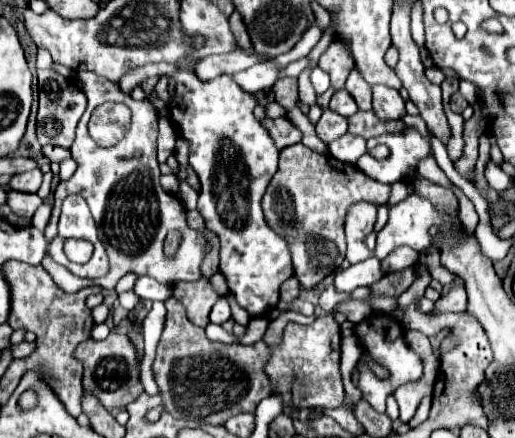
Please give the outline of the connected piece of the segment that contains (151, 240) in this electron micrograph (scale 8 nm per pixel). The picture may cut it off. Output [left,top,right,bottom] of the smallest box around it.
[45,72,207,290]

